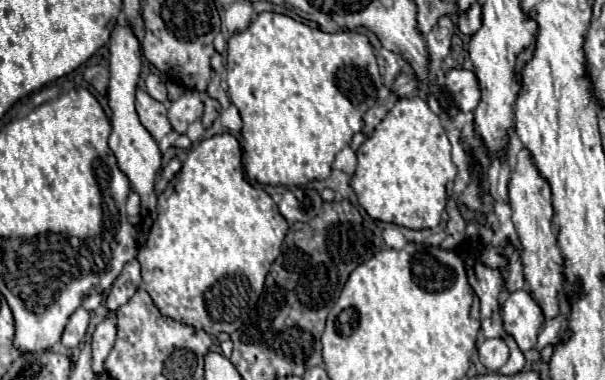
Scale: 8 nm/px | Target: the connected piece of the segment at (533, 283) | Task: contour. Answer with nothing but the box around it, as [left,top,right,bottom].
[509,150,563,320]

